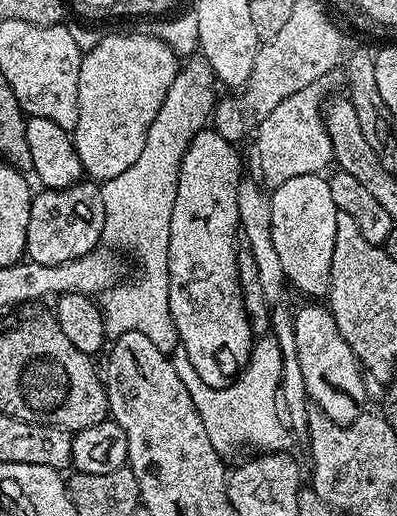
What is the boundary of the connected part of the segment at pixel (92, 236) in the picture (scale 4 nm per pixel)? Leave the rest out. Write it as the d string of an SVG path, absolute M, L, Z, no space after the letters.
M78 182L68 188L44 187L40 191L32 195L29 210L25 256L30 263L57 266L73 262L100 247L105 226L105 202L101 202L101 187L98 183Z

